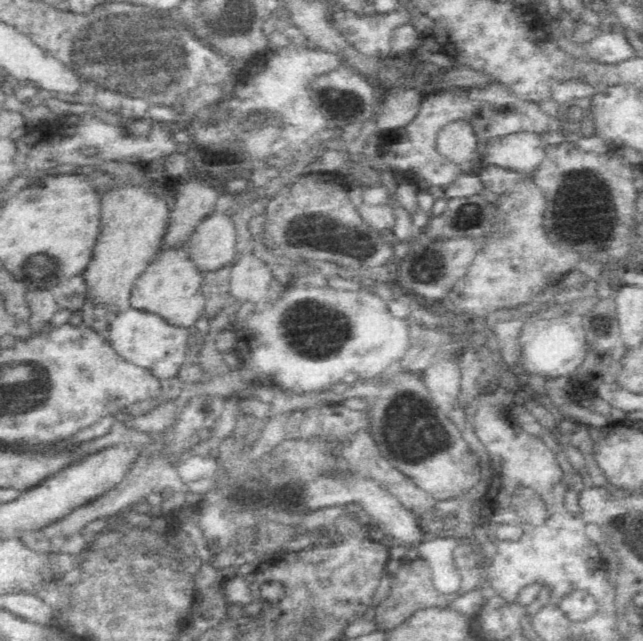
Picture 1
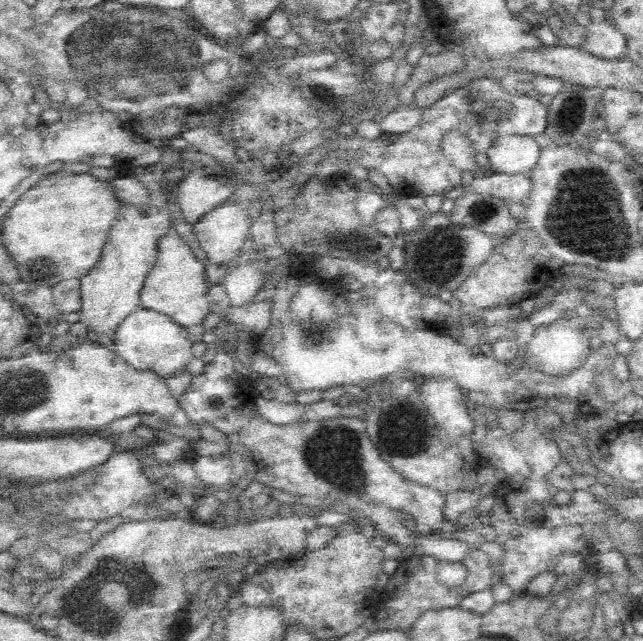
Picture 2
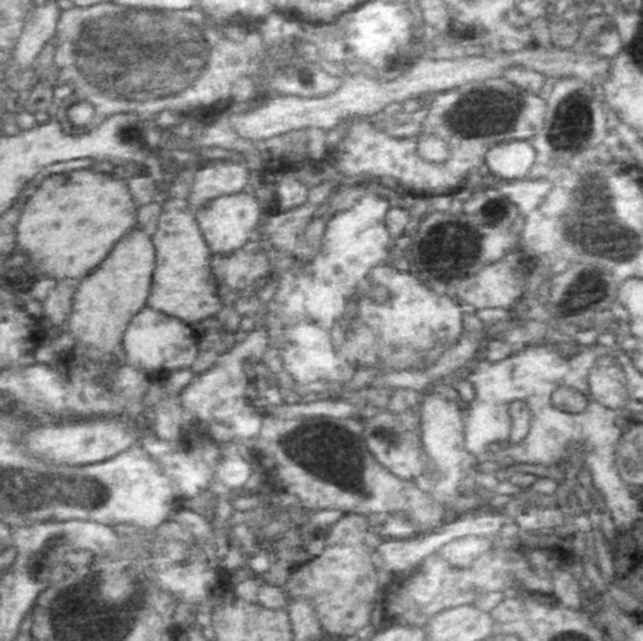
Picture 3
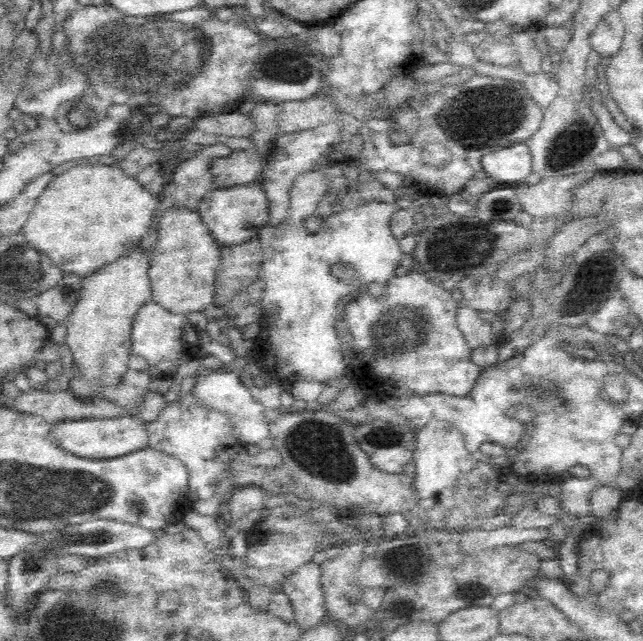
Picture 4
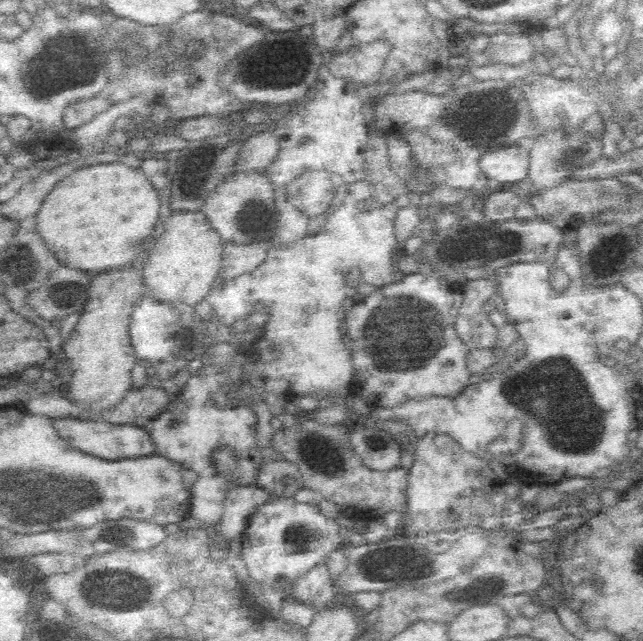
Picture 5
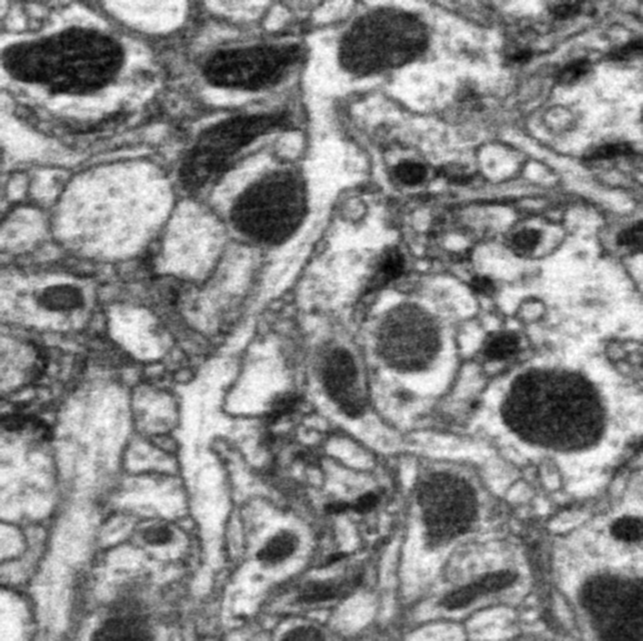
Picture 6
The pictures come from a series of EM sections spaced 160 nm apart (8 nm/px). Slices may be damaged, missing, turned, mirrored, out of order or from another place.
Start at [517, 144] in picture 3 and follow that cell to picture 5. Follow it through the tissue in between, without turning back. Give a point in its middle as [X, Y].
[510, 165]

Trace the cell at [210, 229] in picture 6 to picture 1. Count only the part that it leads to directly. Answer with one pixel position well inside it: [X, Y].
[172, 287]

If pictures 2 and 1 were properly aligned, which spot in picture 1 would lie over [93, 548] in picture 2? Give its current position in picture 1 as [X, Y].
[93, 548]

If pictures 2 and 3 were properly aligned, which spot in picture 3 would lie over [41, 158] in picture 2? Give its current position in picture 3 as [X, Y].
[41, 158]

